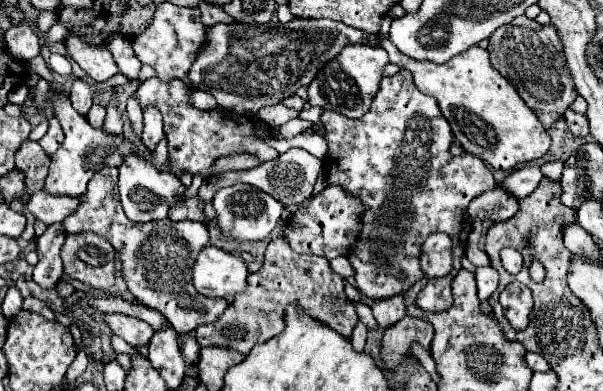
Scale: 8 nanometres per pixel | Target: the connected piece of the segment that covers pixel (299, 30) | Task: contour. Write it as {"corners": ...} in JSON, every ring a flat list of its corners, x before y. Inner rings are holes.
{"corners":[[292,19,290,23,270,21,264,25,248,25,248,23,216,23,206,29,206,41,200,47,196,61,192,63,188,77,194,89,212,93,218,99,218,105,226,111,242,113,242,115,254,115,262,107,278,105,282,99,296,95,300,87,308,87,312,79,318,75,318,71,332,61,346,45,380,45,382,35,370,35,362,29,348,27,340,21,332,19]]}

